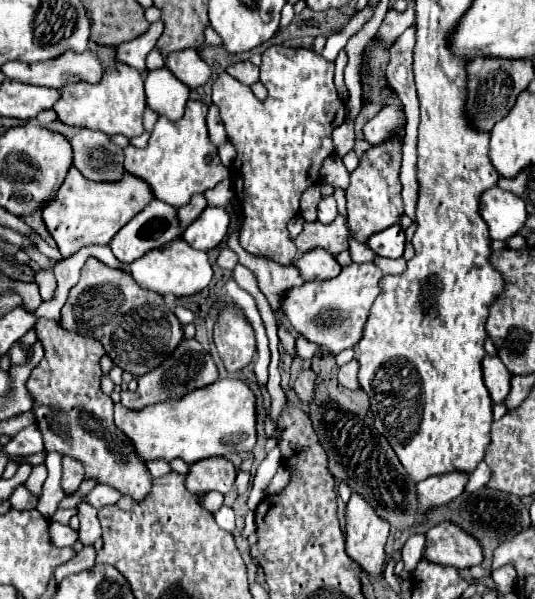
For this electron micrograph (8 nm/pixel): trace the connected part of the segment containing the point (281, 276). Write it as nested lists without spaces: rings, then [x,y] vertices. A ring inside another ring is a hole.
[[[233,234],[227,240],[227,246],[239,256],[239,264],[247,266],[259,280],[259,290],[265,294],[265,298],[269,300],[273,312],[279,310],[279,304],[283,302],[283,294],[287,292],[287,288],[297,288],[299,284],[303,284],[299,270],[291,264],[291,266],[281,266],[275,264],[267,258],[259,258],[259,256],[249,256],[241,244],[239,244],[239,236]]]

